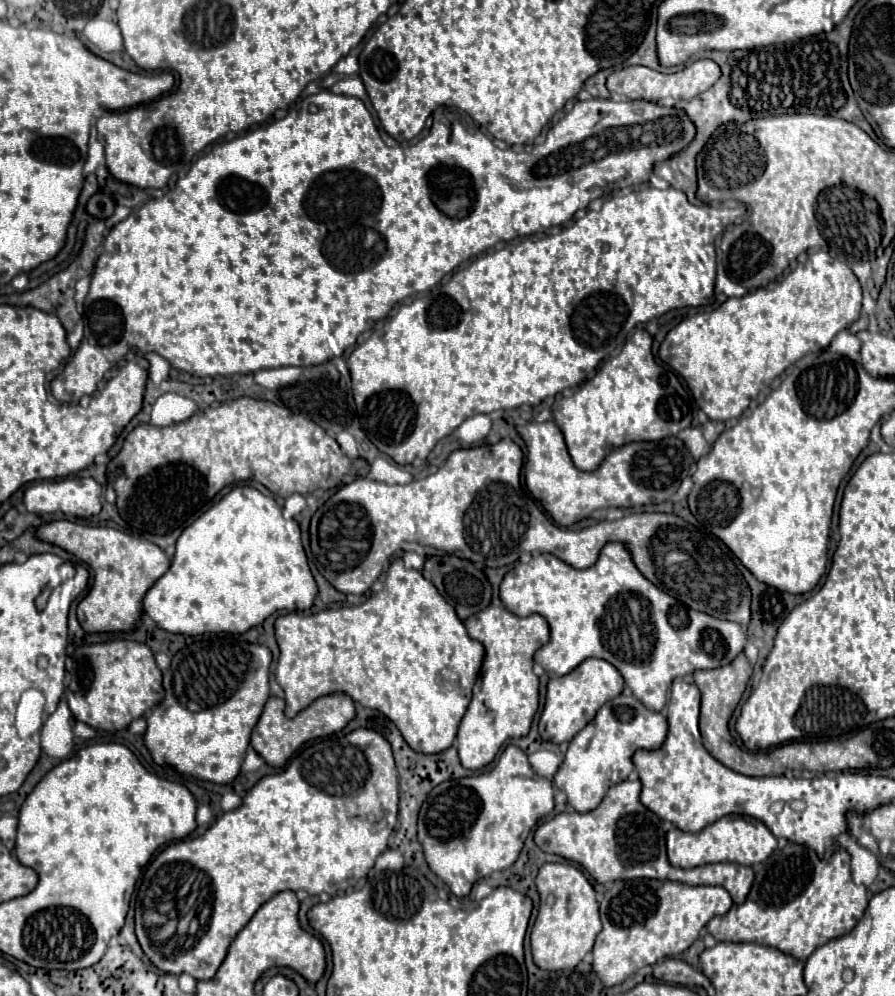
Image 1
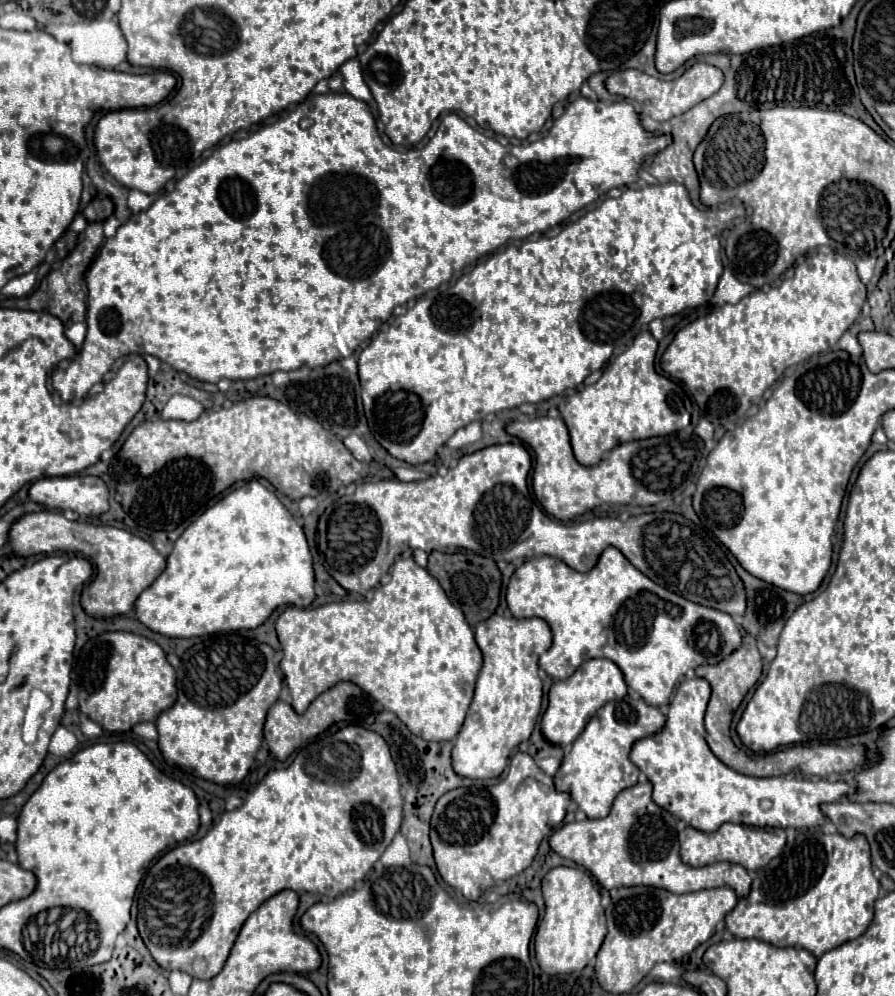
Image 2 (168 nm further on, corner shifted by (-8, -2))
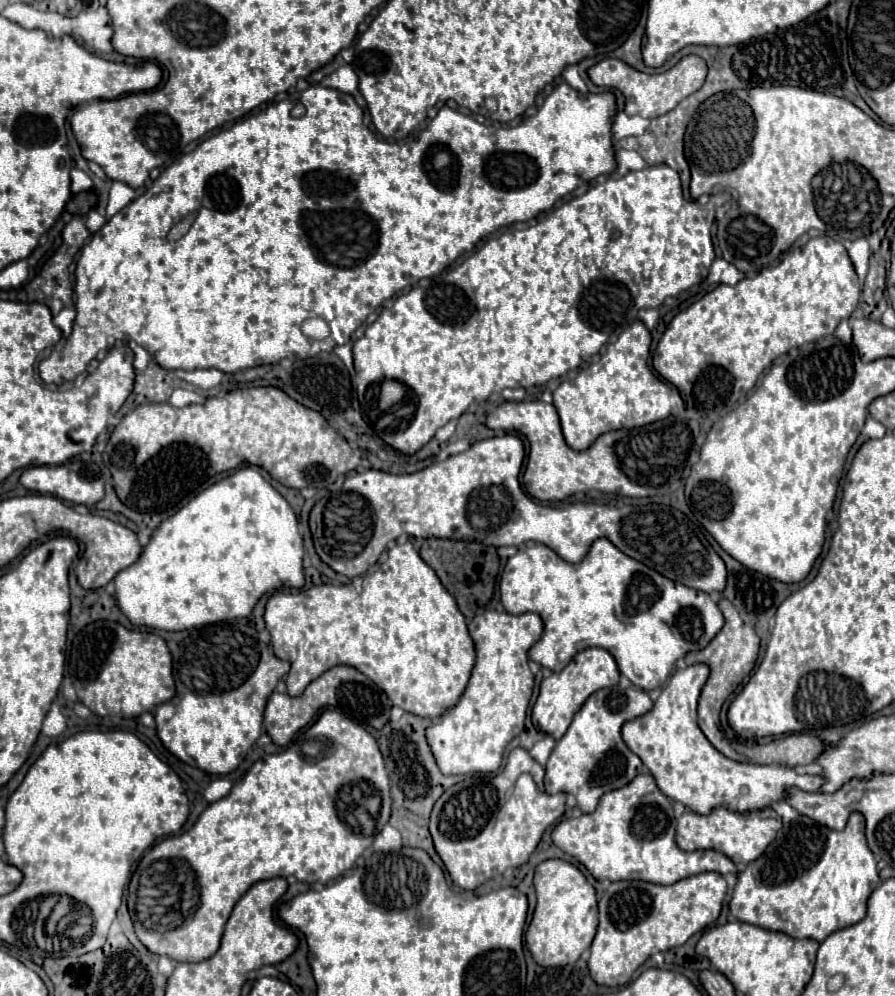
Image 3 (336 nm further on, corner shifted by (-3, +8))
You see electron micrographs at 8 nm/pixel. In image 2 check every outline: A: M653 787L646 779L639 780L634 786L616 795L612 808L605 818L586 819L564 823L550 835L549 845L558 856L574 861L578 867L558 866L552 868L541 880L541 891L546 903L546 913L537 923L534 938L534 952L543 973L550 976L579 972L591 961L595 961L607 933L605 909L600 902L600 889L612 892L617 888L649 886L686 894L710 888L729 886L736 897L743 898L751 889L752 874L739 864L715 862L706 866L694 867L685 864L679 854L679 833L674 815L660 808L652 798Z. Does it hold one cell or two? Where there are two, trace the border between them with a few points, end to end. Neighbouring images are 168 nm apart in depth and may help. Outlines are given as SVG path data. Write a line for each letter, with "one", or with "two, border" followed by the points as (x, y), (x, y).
A: two, border (578, 866), (581, 866), (600, 888)

